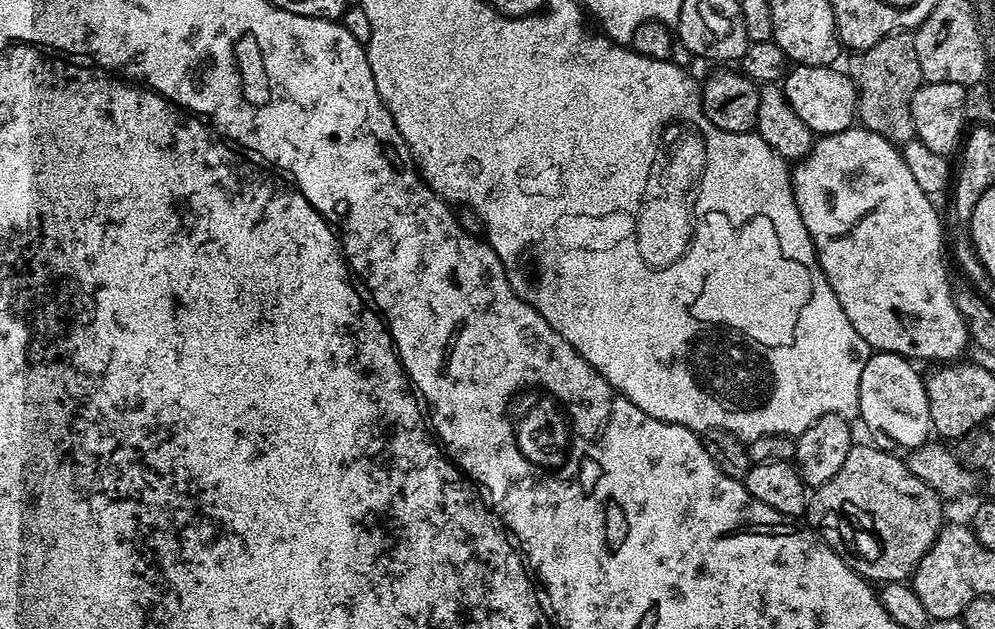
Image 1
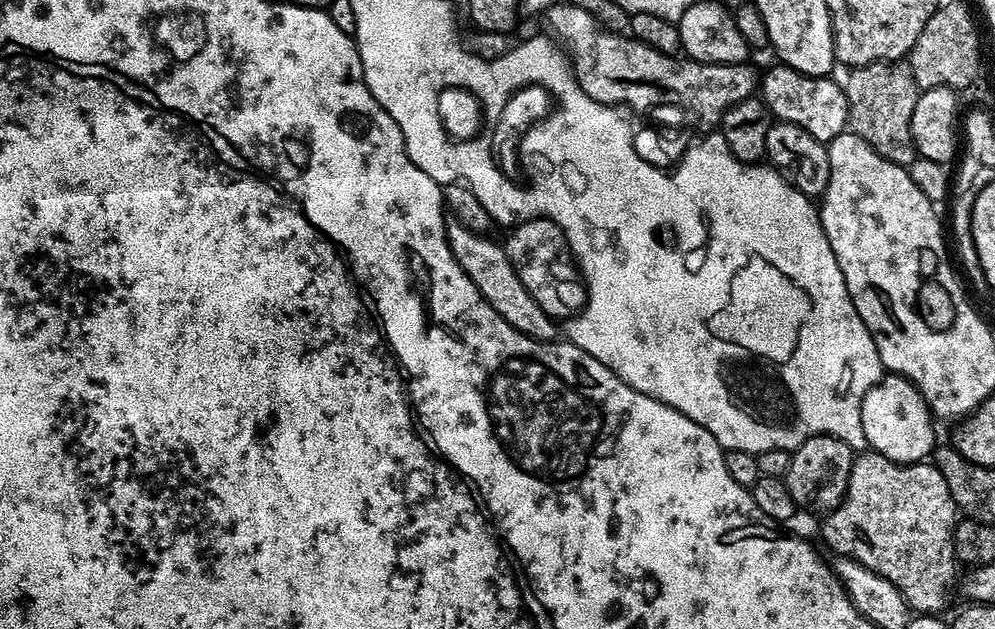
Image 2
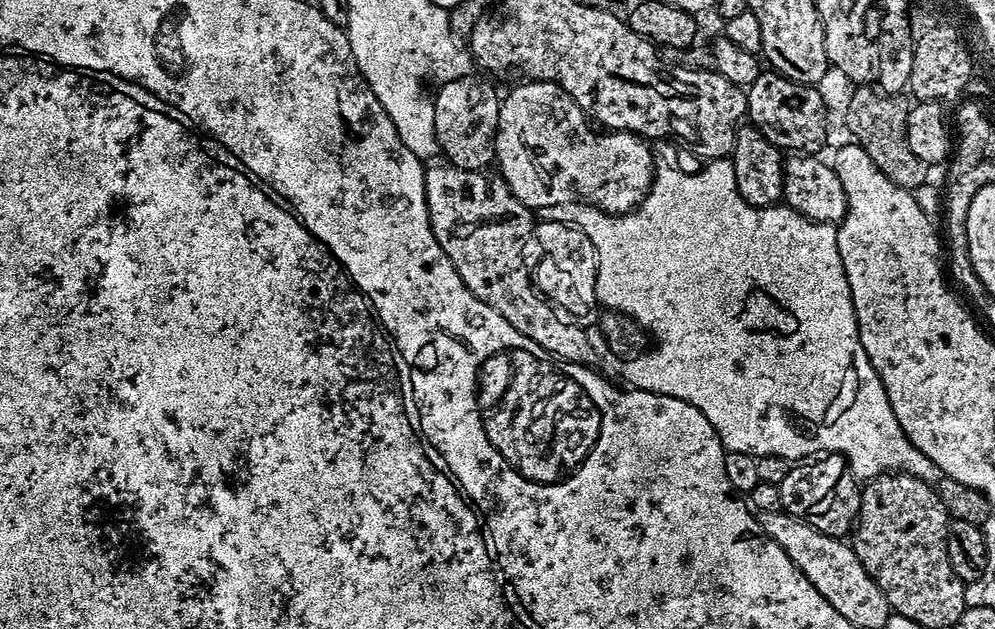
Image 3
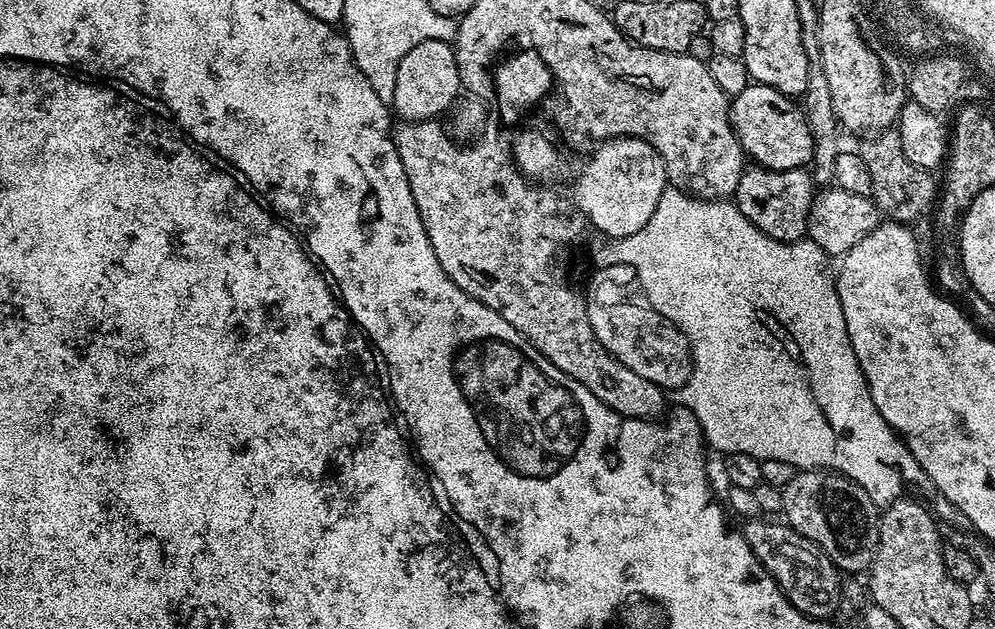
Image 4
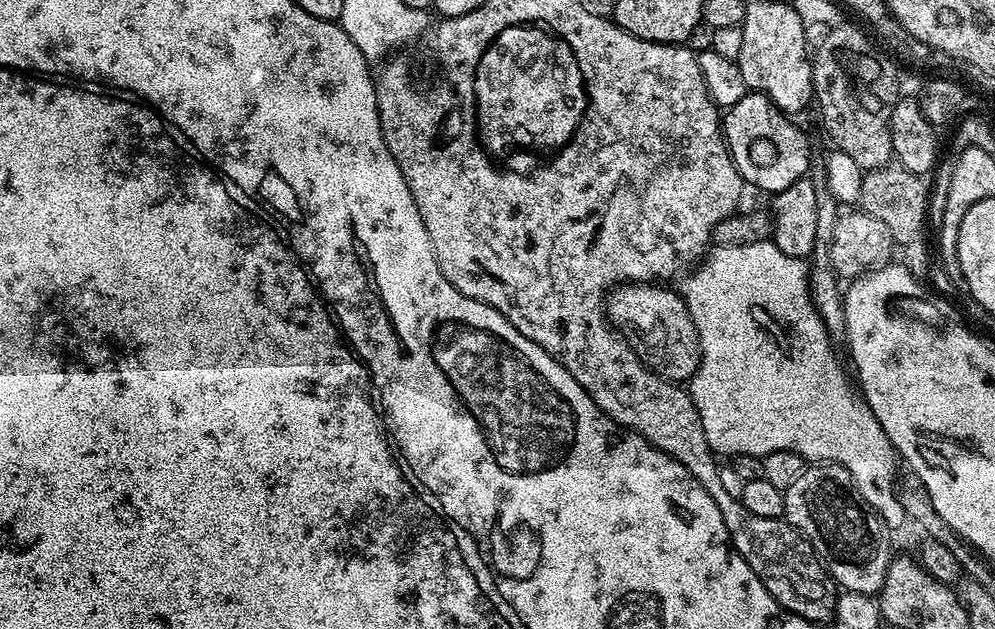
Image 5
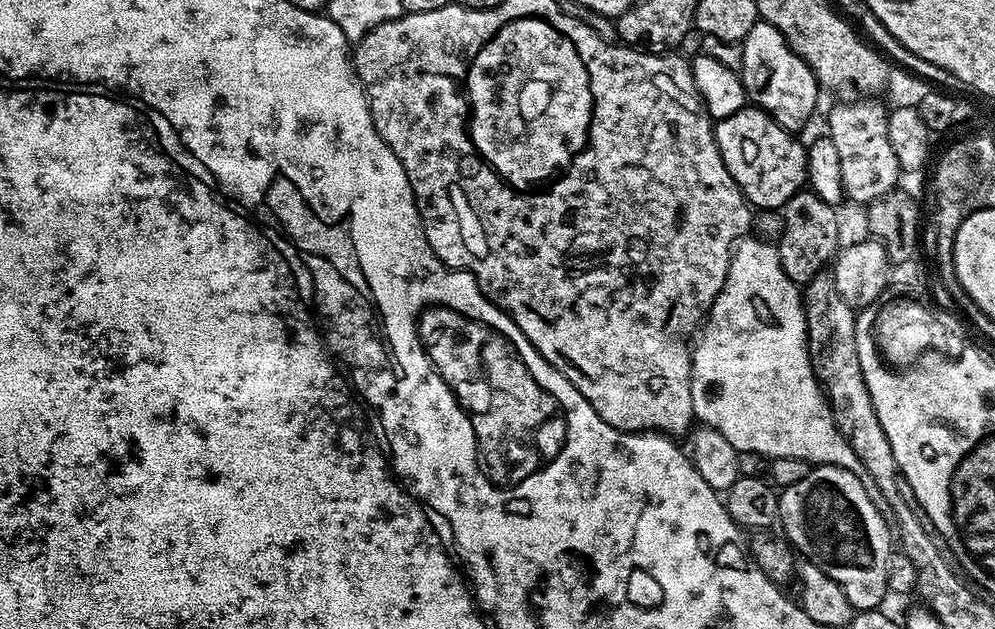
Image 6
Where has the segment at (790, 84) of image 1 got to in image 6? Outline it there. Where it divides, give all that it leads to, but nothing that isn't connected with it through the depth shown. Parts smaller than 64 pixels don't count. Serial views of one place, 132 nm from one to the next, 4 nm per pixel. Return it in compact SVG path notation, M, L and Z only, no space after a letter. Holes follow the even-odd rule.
M746 106L730 118L715 121L716 145L726 170L738 182L749 205L756 210L780 210L795 192L805 187L808 175L808 149L796 141L768 112Z

